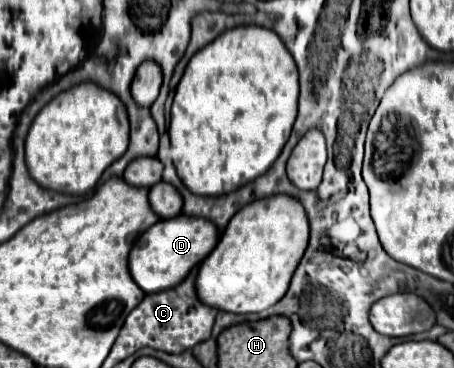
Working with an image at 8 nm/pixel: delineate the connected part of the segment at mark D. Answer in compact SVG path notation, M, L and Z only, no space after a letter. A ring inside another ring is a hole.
M178 215L172 219L160 219L146 233L142 233L132 247L130 273L144 293L158 293L176 287L180 281L184 281L194 265L208 257L208 253L216 247L218 237L220 231L216 225L212 225L212 221L204 221L204 217Z

